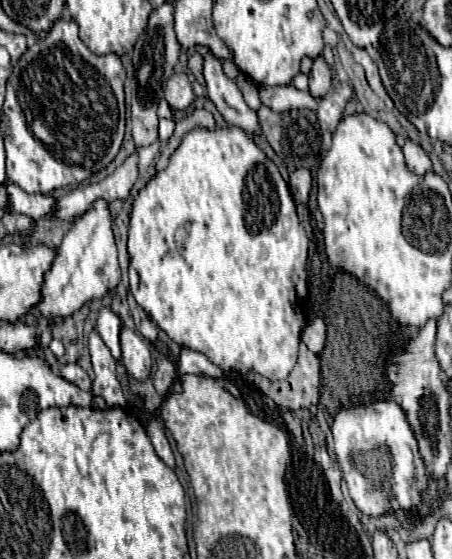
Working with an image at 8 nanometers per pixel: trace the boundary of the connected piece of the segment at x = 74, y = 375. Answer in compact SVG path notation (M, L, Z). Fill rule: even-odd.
M66 364L66 366L62 366L60 376L66 378L68 382L76 384L82 390L92 390L92 380L90 380L88 372L82 366L78 366L78 364Z

